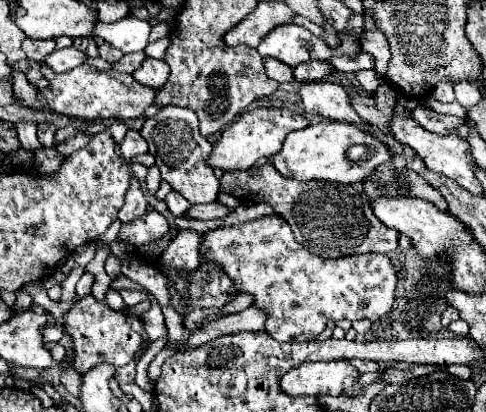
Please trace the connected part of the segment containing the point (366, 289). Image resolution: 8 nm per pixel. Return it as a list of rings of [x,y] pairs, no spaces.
[[[267,215],[253,221],[217,227],[203,235],[203,257],[201,263],[211,263],[219,267],[235,285],[237,293],[247,293],[253,297],[253,307],[265,311],[265,331],[275,341],[311,341],[315,339],[329,321],[339,319],[369,319],[377,321],[379,315],[385,315],[395,297],[397,275],[391,265],[391,259],[383,253],[367,255],[349,255],[341,259],[321,259],[309,253],[293,237],[291,227],[279,215]]]

